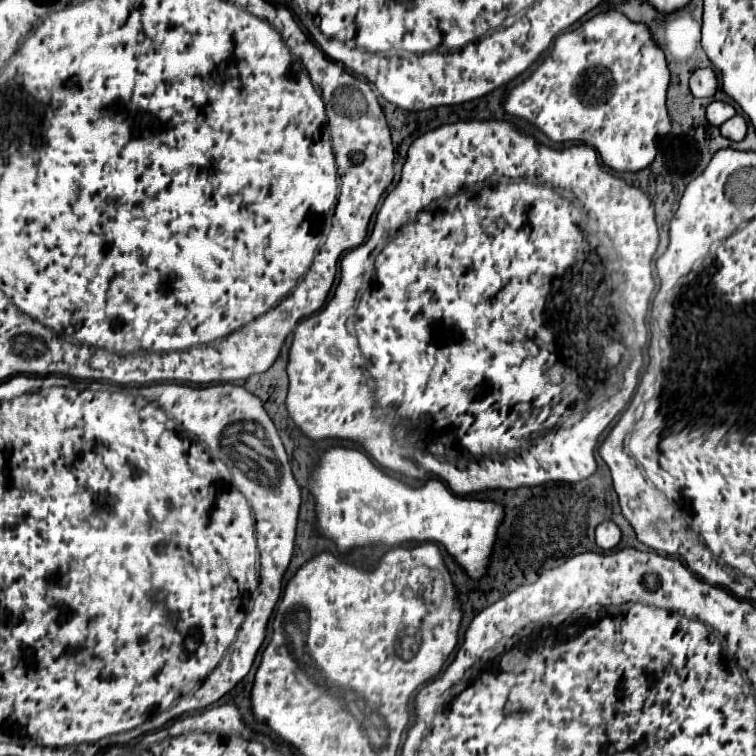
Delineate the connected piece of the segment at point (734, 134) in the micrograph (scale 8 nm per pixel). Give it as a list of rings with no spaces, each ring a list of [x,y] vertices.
[[[734,116],[734,118],[730,118],[728,122],[724,122],[720,126],[720,132],[722,132],[724,138],[738,142],[746,136],[746,120],[742,116]]]

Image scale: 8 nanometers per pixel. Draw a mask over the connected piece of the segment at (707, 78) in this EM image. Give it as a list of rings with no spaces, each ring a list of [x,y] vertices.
[[[698,68],[690,78],[690,90],[696,98],[712,98],[716,92],[716,74],[712,68]]]

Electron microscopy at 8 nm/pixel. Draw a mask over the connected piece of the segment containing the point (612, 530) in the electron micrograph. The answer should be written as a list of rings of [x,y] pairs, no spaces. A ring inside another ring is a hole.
[[[602,522],[600,526],[596,526],[596,544],[602,550],[612,550],[618,542],[620,542],[620,528],[614,522]]]

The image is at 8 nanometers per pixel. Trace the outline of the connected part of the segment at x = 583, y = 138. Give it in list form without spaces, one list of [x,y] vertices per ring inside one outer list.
[[[604,12],[586,20],[580,28],[560,34],[550,56],[544,58],[528,80],[510,92],[504,110],[538,126],[552,142],[584,142],[600,152],[606,166],[618,172],[638,172],[652,164],[656,140],[670,132],[666,110],[668,82],[670,72],[664,52],[654,44],[648,28],[630,22],[618,12]]]

